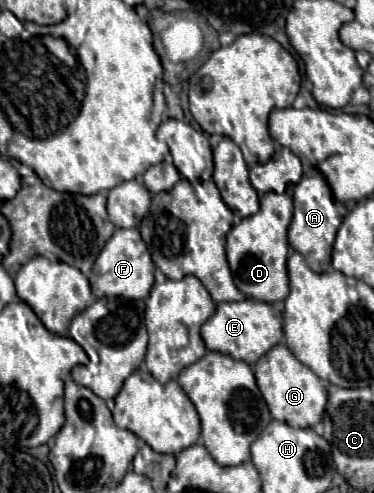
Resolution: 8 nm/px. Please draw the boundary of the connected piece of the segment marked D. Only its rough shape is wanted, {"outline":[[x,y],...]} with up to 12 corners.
{"outline":[[266,192],[228,232],[226,256],[246,296],[288,294],[292,198]]}

